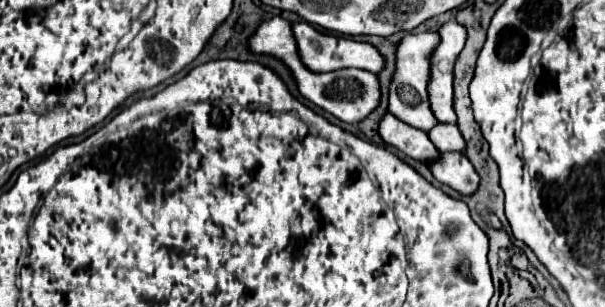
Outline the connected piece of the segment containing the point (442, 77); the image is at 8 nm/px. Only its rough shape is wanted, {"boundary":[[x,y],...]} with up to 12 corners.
{"boundary":[[445,22],[429,56],[427,94],[433,116],[455,124],[453,62],[465,28]]}

